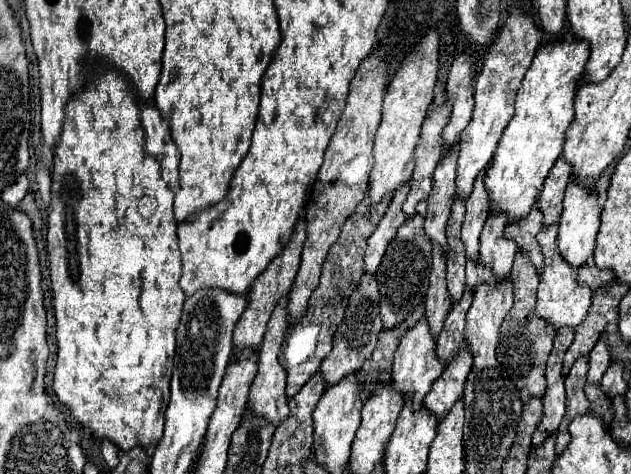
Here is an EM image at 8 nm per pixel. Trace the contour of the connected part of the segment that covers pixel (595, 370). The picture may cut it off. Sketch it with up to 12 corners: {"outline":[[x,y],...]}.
{"outline":[[602,335],[590,351],[588,381],[600,383],[610,365],[608,341]]}

